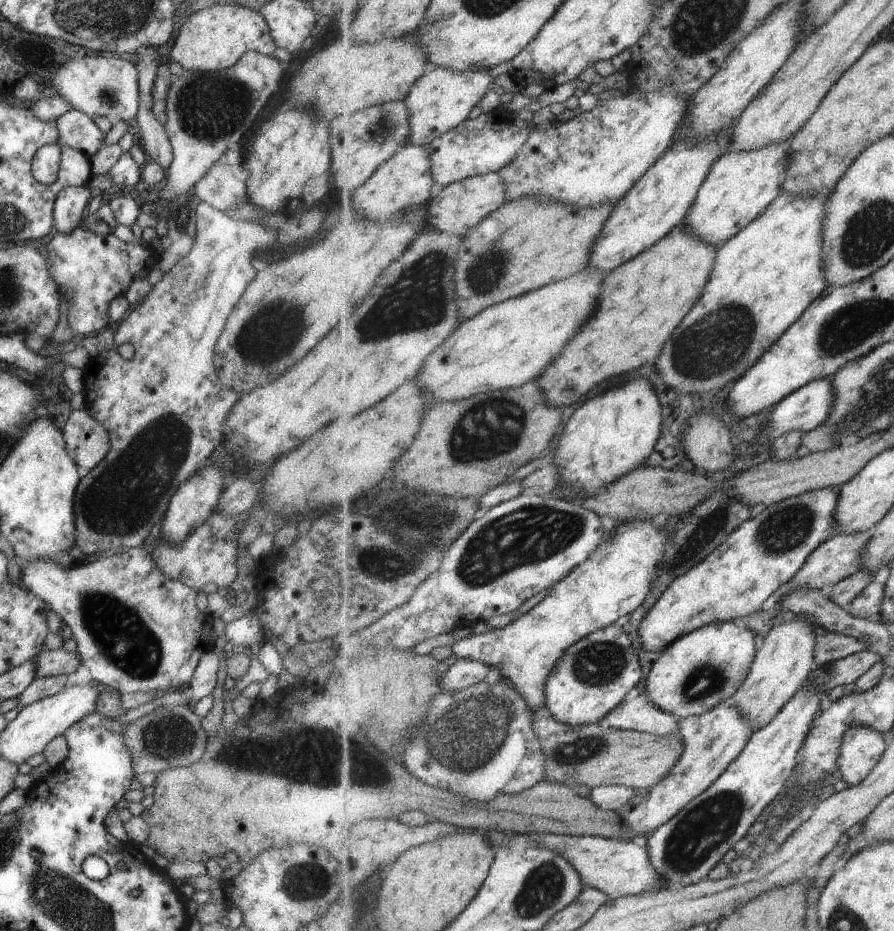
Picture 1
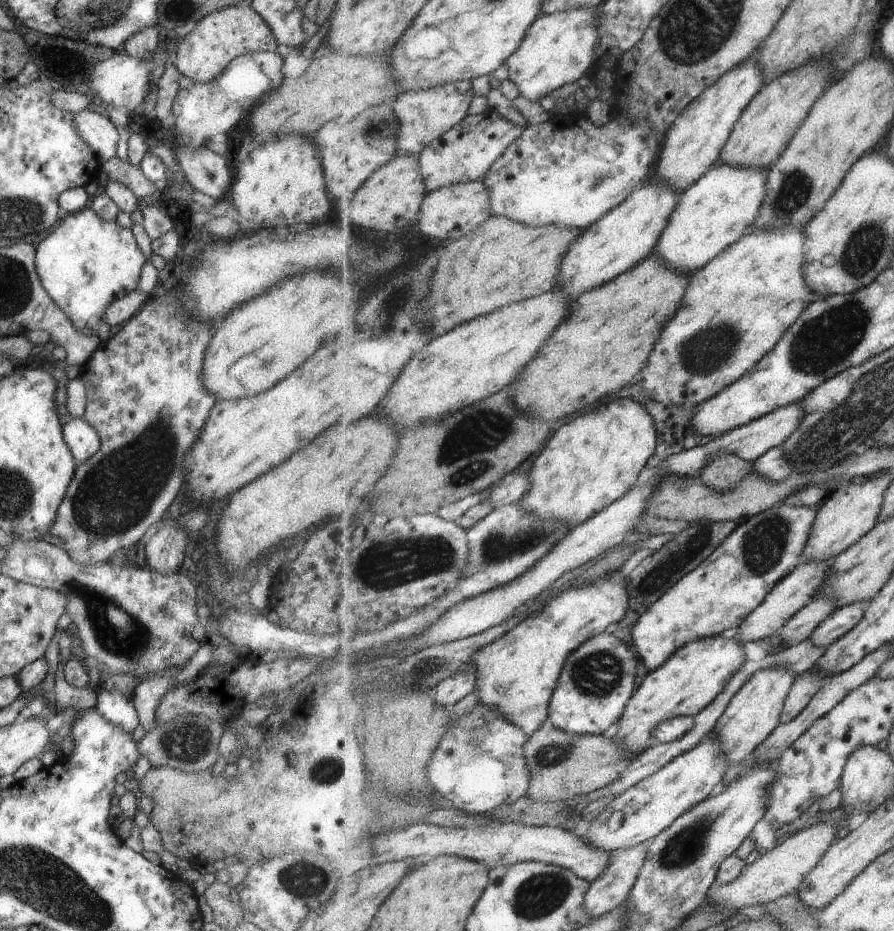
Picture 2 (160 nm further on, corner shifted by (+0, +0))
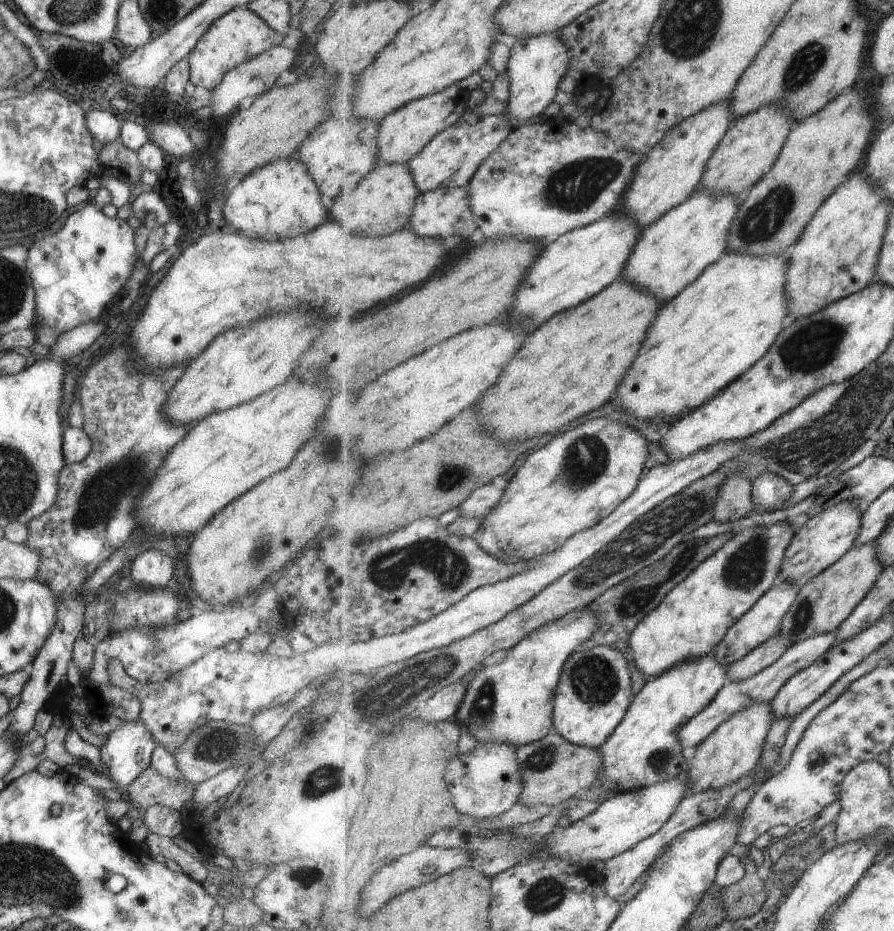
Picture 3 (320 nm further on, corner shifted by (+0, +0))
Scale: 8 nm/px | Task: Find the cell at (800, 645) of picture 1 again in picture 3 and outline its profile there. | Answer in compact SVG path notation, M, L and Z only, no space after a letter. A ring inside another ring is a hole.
M756 703L724 722L696 748L694 757L688 764L688 794L729 787L751 775L760 764L774 718L772 703Z

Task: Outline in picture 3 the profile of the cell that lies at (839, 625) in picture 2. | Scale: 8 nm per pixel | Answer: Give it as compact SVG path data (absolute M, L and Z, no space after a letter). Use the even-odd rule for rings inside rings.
M834 631L833 633L814 636L803 642L798 642L796 645L787 648L785 654L778 661L775 661L775 664L762 670L759 674L744 681L729 681L723 686L721 692L719 692L709 707L694 716L685 727L680 729L678 739L682 742L683 748L691 748L691 746L697 748L717 731L724 722L727 722L739 711L747 710L756 703L771 703L789 680L802 670L809 668L813 663L816 663L823 654L834 646L837 633L837 631Z

